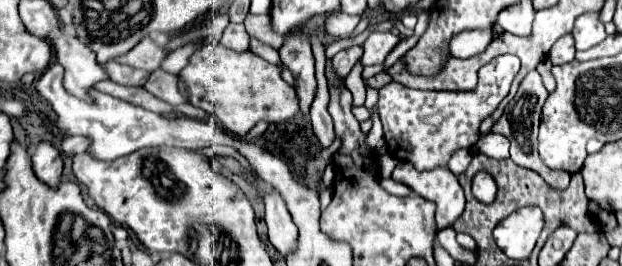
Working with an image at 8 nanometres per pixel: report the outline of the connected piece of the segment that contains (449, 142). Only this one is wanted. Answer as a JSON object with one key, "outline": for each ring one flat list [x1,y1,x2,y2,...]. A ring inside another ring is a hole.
{"outline":[[503,54,479,70,479,84,473,92,431,92,411,90,399,82,391,82,379,90,377,110,383,122,387,150,395,160,411,162,419,172,447,166,449,156,457,148,471,148,479,140,479,124,495,112,499,102,509,94,511,82,519,72,519,60]]}

